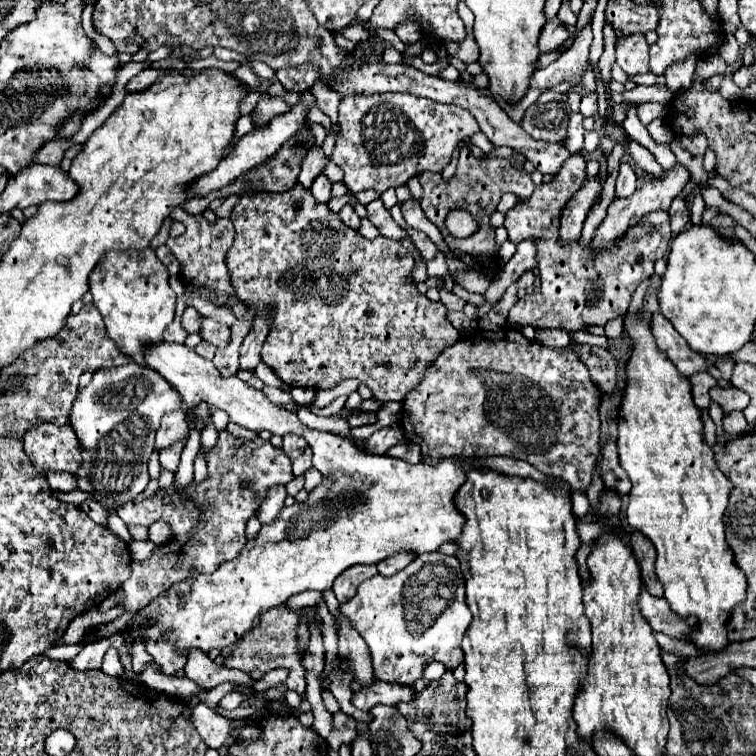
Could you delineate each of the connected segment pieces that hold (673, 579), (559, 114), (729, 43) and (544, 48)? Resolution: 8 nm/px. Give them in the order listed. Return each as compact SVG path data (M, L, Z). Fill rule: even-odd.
M643 309L635 311L635 313L627 313L623 317L623 325L625 325L625 331L629 333L631 337L631 349L629 349L629 359L627 359L627 365L625 365L625 385L621 389L621 403L619 403L619 465L627 471L631 483L633 483L633 489L629 493L629 507L627 507L627 521L629 521L629 527L633 527L635 531L641 531L645 537L651 539L651 543L655 545L657 549L657 561L655 561L655 575L657 579L661 581L663 589L665 589L665 599L667 603L671 605L671 609L681 615L681 617L689 617L689 615L695 615L699 619L699 627L691 633L691 641L697 645L697 649L701 649L701 653L717 653L721 649L727 647L727 619L731 615L731 609L741 603L745 599L745 591L747 591L747 581L745 581L745 575L741 573L741 569L737 569L737 565L733 565L733 553L729 551L727 543L725 543L725 525L723 525L723 513L727 509L727 501L729 501L729 491L731 491L731 481L721 473L721 469L715 465L713 461L713 451L711 447L707 445L705 441L705 433L703 433L703 421L701 421L701 413L699 409L695 407L693 403L693 397L691 397L691 383L689 379L681 377L679 371L675 369L675 365L671 365L669 357L665 355L665 351L661 351L657 345L655 345L655 337L651 333L651 313L645 313Z
M545 91L523 115L521 127L537 141L559 143L567 137L569 123L569 103L567 95Z
M725 35L725 41L723 41L719 53L721 53L721 57L723 57L727 63L733 63L733 61L737 59L737 53L739 53L739 43L737 43L737 39L735 39L733 35Z
M553 17L543 27L543 33L539 39L539 49L541 49L541 53L551 53L559 45L563 45L567 39L569 39L569 31L557 17Z

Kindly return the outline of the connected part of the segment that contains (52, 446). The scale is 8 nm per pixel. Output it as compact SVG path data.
M35 425L25 433L23 441L27 457L41 473L51 469L75 473L81 465L77 437L69 425Z

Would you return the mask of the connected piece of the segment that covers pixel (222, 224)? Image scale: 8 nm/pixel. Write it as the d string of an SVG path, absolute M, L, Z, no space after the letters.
M181 207L173 209L173 221L181 221L187 225L187 231L177 239L167 239L169 251L181 263L181 279L185 287L207 287L213 295L211 301L219 307L229 307L229 297L235 295L235 289L229 281L229 269L225 265L225 253L231 249L235 239L235 229L229 219L217 219L215 223L207 223L203 215L187 215Z

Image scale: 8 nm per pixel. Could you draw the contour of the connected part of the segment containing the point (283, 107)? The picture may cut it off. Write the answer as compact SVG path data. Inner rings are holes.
M263 95L257 105L255 105L255 111L253 111L253 125L255 127L263 127L267 125L275 115L281 115L281 113L287 113L291 107L285 103L283 97L271 97L271 95Z

